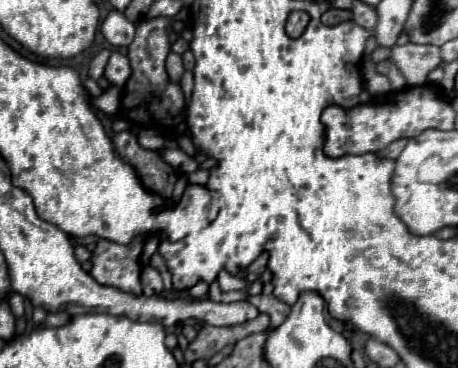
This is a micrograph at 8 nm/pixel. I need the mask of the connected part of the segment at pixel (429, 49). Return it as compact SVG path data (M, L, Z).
M416 43L392 45L390 49L376 47L372 59L374 63L390 59L400 69L410 87L422 85L428 73L438 65L442 65L440 49L436 45L416 45Z

